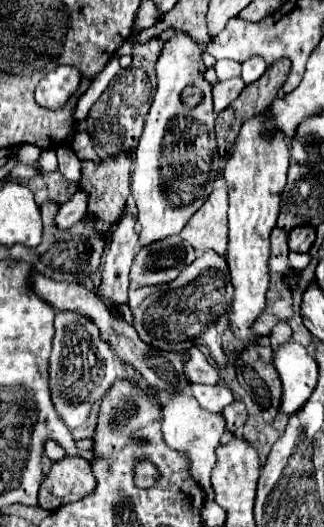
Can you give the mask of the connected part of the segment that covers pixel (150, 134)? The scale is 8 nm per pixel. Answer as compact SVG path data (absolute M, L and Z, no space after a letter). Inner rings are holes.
M176 30L164 44L156 62L158 88L136 148L132 174L132 196L140 224L140 248L172 234L180 234L190 216L206 202L218 176L220 154L216 154L214 138L212 86L204 80L206 66L202 54L204 46ZM188 84L198 84L206 94L202 104L196 108L180 104L180 92Z

